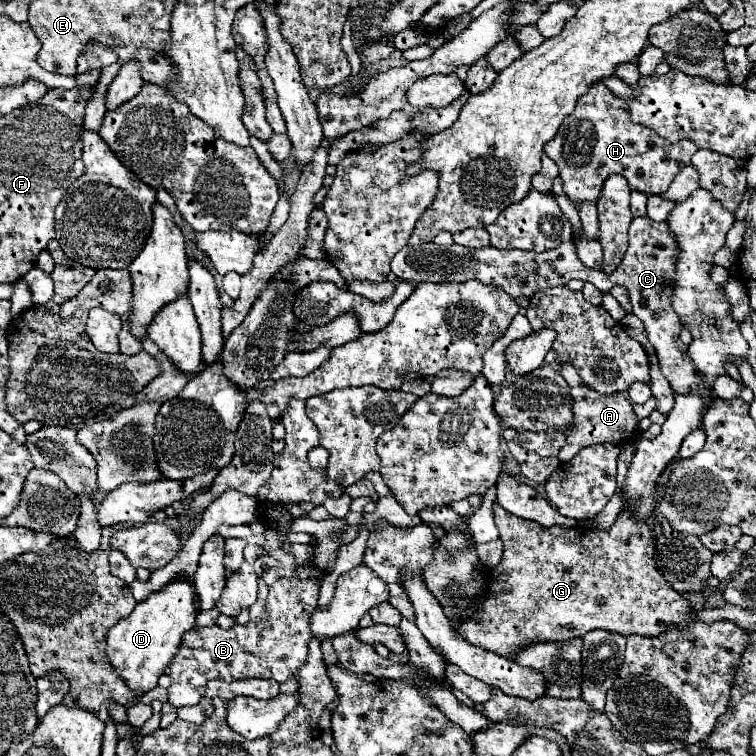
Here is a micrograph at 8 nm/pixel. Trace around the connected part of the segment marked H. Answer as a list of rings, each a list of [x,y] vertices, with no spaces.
[[[594,82],[588,86],[588,94],[578,98],[574,112],[562,120],[558,134],[546,142],[544,152],[560,168],[564,190],[576,206],[580,202],[598,200],[604,180],[620,172],[630,180],[630,188],[648,196],[662,194],[674,180],[674,174],[678,174],[682,166],[688,166],[698,150],[690,140],[672,144],[658,138],[658,134],[632,122],[628,111],[629,102],[618,96],[614,98],[604,82]]]

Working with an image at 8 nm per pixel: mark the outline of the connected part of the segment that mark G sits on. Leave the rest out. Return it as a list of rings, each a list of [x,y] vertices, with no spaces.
[[[494,504],[494,524],[500,530],[500,540],[504,542],[502,560],[490,572],[490,590],[486,592],[480,608],[468,622],[456,626],[458,636],[472,646],[514,660],[514,654],[530,644],[564,642],[574,636],[584,636],[596,628],[614,630],[622,636],[654,636],[662,634],[670,622],[696,620],[694,614],[686,614],[690,604],[656,570],[654,536],[650,526],[646,522],[634,520],[626,512],[616,518],[610,530],[596,532],[592,528],[542,528],[536,522],[522,520]]]

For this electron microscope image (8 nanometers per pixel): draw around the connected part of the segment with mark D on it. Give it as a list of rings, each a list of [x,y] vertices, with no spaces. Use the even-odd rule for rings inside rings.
[[[174,580],[160,592],[154,592],[144,602],[136,604],[130,616],[122,618],[108,630],[106,660],[110,666],[114,666],[114,670],[118,670],[118,676],[136,696],[146,694],[158,684],[158,676],[166,672],[174,654],[178,652],[182,634],[194,628],[196,608],[192,598],[192,586],[184,580]]]

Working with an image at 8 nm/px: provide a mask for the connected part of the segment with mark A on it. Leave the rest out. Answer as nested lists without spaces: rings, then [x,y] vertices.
[[[562,366],[560,374],[570,384],[572,400],[574,400],[574,418],[572,418],[570,428],[566,430],[566,446],[558,454],[560,462],[570,462],[570,458],[574,458],[582,448],[598,444],[598,442],[622,442],[622,444],[626,444],[626,442],[636,440],[638,420],[634,416],[630,400],[624,394],[604,396],[604,394],[590,390],[588,386],[582,386],[582,382],[578,382],[578,372],[574,370],[574,366]]]

